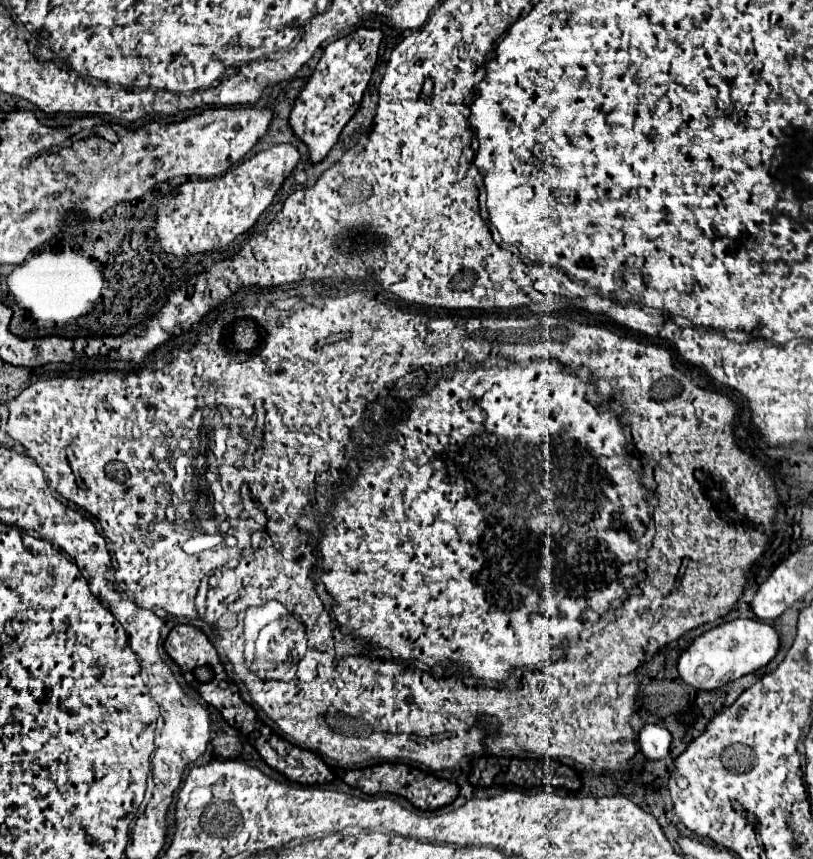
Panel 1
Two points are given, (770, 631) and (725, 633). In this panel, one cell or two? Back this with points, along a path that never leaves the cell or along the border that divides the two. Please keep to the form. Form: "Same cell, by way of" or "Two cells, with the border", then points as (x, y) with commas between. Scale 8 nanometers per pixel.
Same cell, by way of (748, 635)

